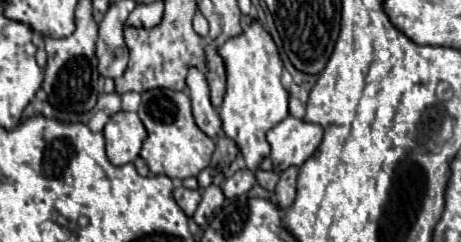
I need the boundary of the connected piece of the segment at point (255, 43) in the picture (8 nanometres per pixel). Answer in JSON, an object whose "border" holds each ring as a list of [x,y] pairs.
{"border":[[[252,21],[250,27],[242,31],[242,35],[228,39],[220,47],[220,55],[226,63],[226,79],[228,79],[228,89],[226,97],[220,109],[220,119],[222,119],[222,131],[228,139],[232,139],[238,145],[240,157],[244,161],[244,167],[250,169],[252,173],[258,171],[260,163],[264,157],[270,155],[270,143],[266,141],[266,131],[278,125],[286,115],[288,115],[288,91],[284,89],[280,75],[282,75],[282,61],[278,55],[278,49],[270,37],[270,33],[262,27],[260,21]]]}

